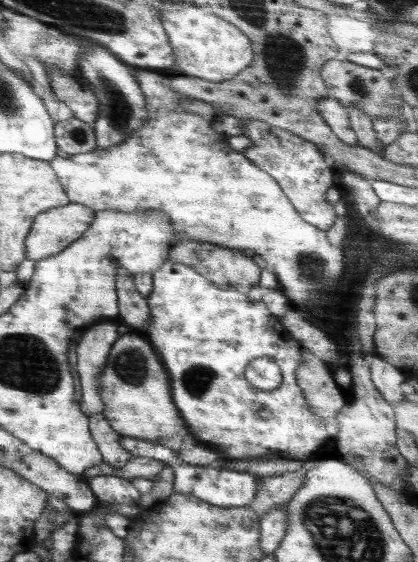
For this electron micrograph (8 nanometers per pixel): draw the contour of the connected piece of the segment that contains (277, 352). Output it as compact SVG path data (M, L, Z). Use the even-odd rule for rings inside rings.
M167 260L165 263L162 263L162 265L158 267L158 270L154 271L152 275L152 292L148 295L146 300L148 310L150 311L150 318L148 318L148 329L144 329L143 334L148 341L154 345L154 351L158 353L161 359L161 365L169 376L172 401L178 408L182 419L185 420L189 434L195 437L197 441L202 441L204 445L208 445L208 447L220 451L224 458L258 459L258 457L274 457L303 462L310 460L312 453L316 453L318 449L322 449L323 444L330 434L330 430L324 421L320 421L320 419L310 411L310 407L308 407L308 403L306 403L306 397L304 397L304 393L302 393L302 389L300 385L298 385L298 381L296 381L295 372L302 359L302 346L298 346L301 344L289 334L289 331L282 325L280 320L268 311L262 301L256 301L256 303L246 301L247 295L238 292L234 287L232 287L232 289L230 289L230 287L228 287L228 289L220 289L218 285L214 284L210 279L206 279L206 277L197 273L188 265ZM257 357L270 357L276 360L276 364L280 367L283 374L282 383L280 383L280 386L276 387L276 389L272 389L272 391L262 391L262 389L254 387L248 379L244 378L248 363Z

